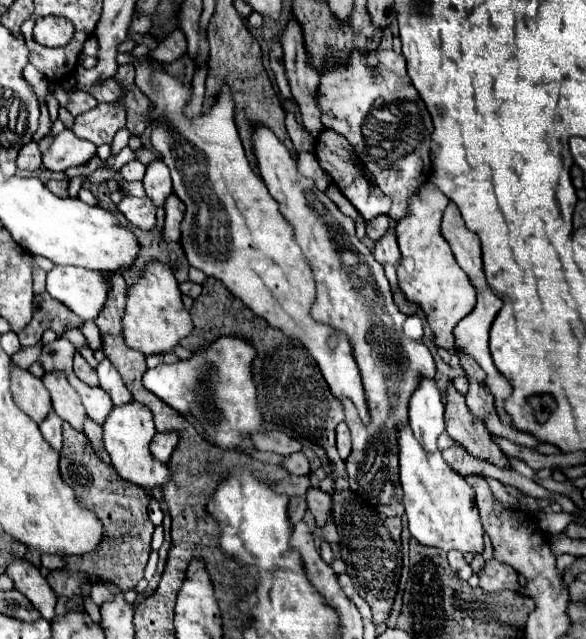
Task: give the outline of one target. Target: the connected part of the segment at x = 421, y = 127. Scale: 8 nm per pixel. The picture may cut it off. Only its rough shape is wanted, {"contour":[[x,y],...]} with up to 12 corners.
{"contour":[[353,52],[321,74],[345,136],[407,214],[431,178],[431,114],[403,54]]}

